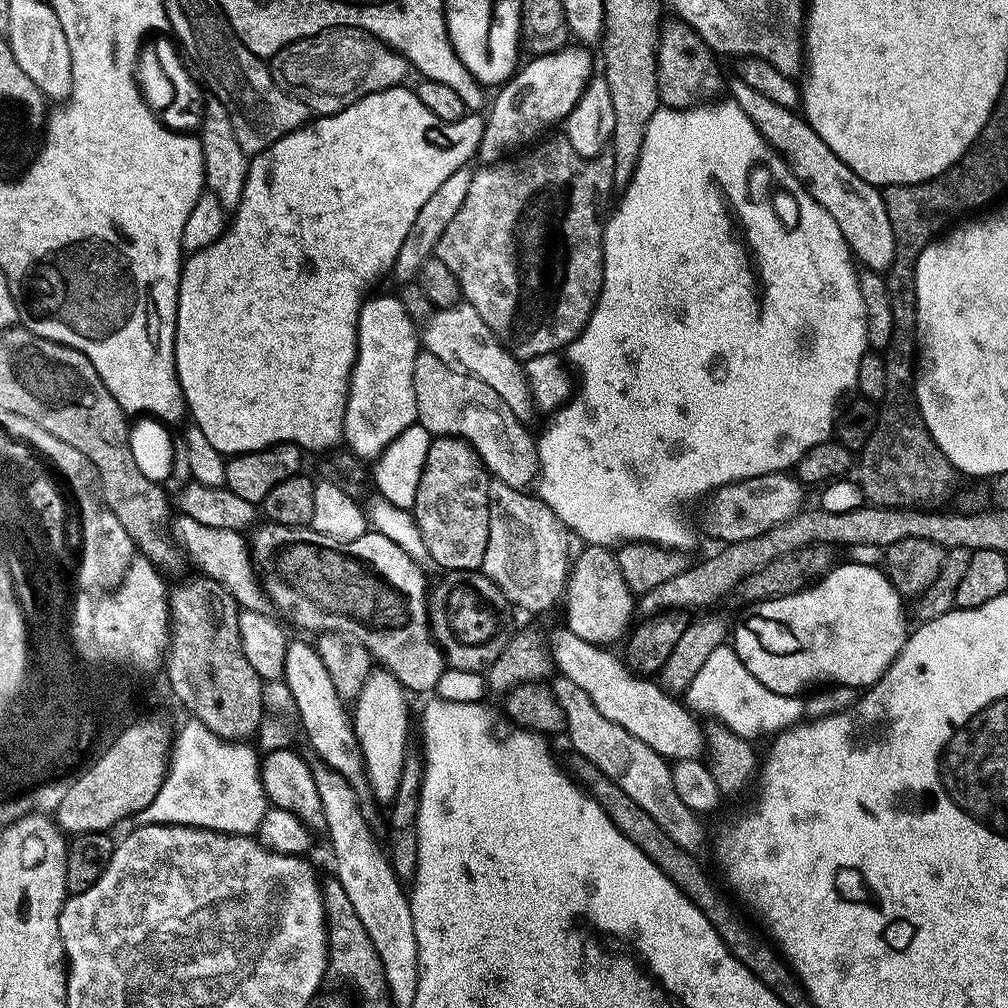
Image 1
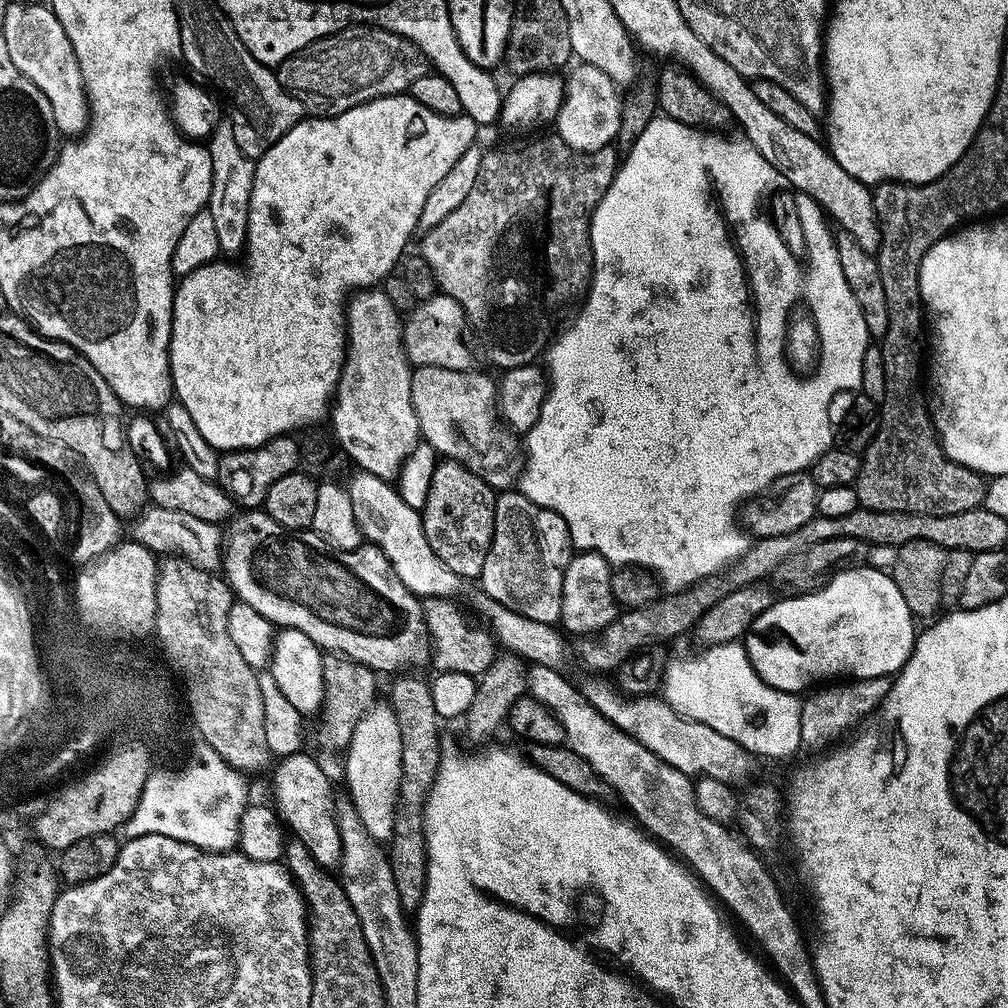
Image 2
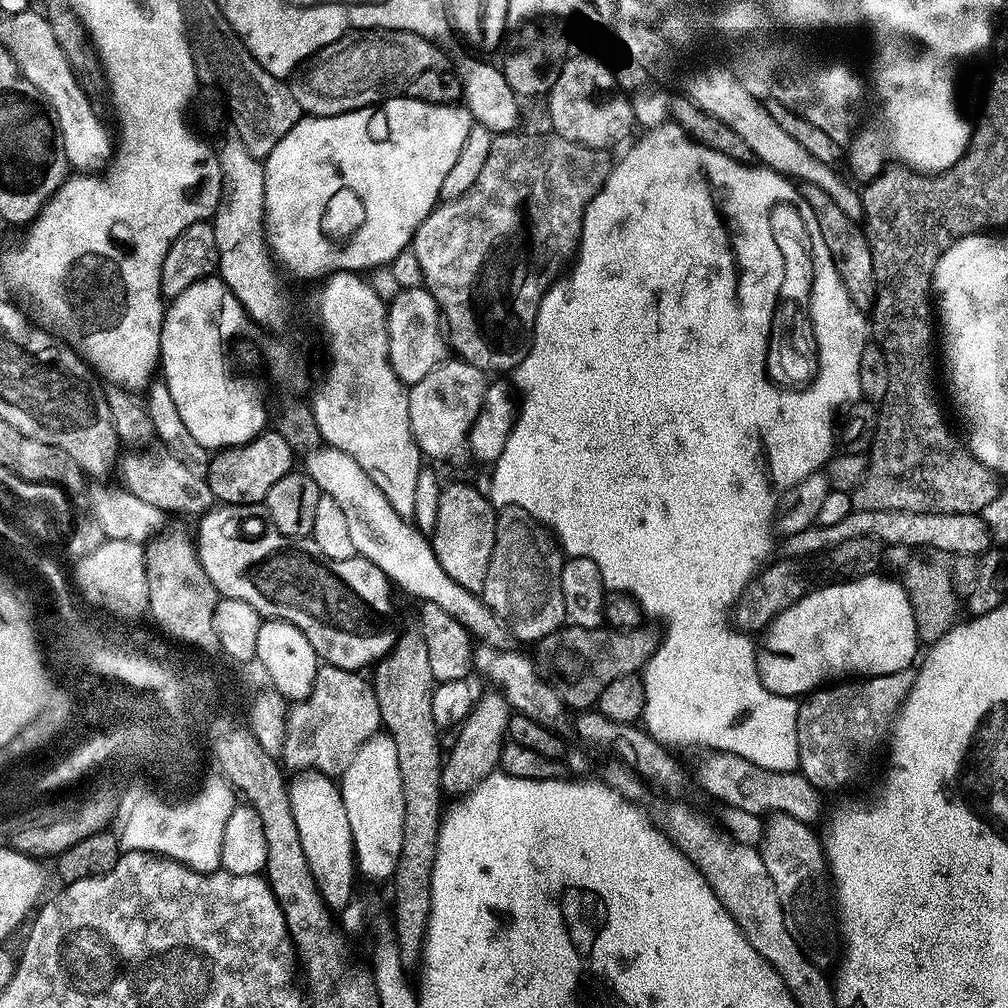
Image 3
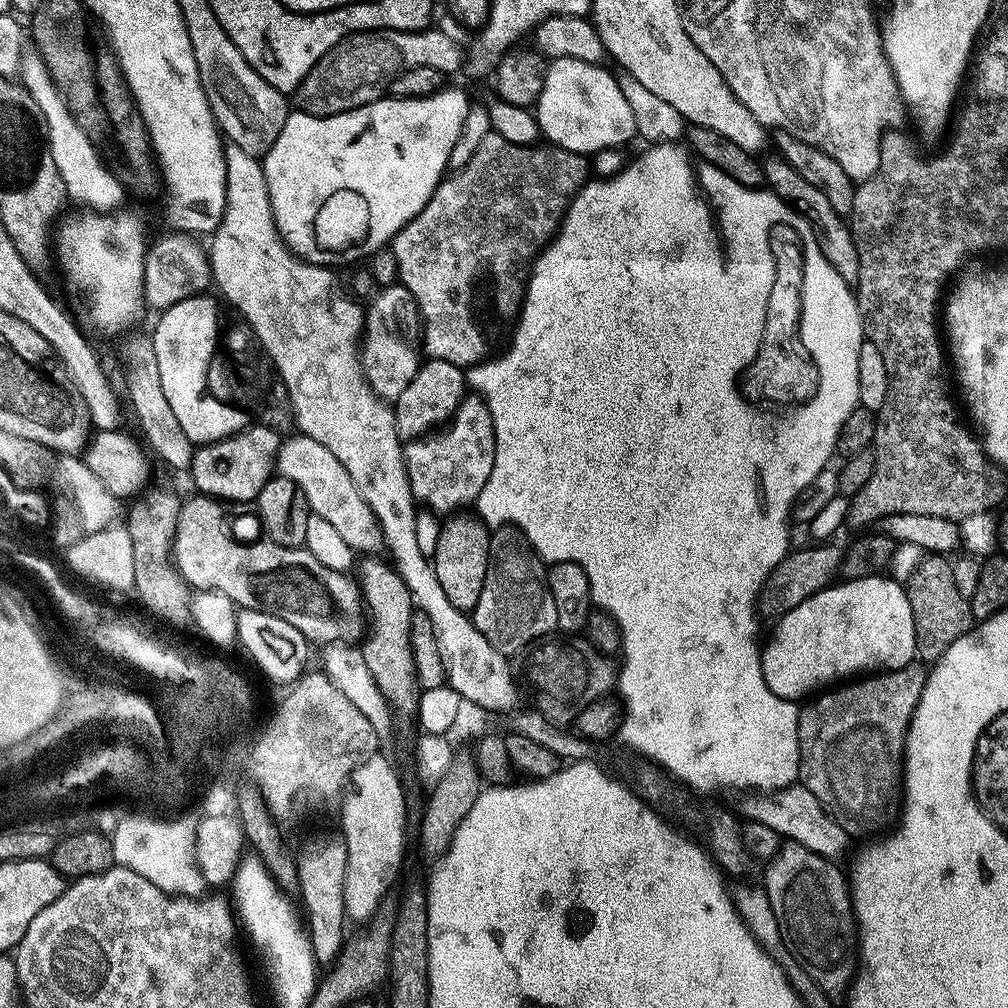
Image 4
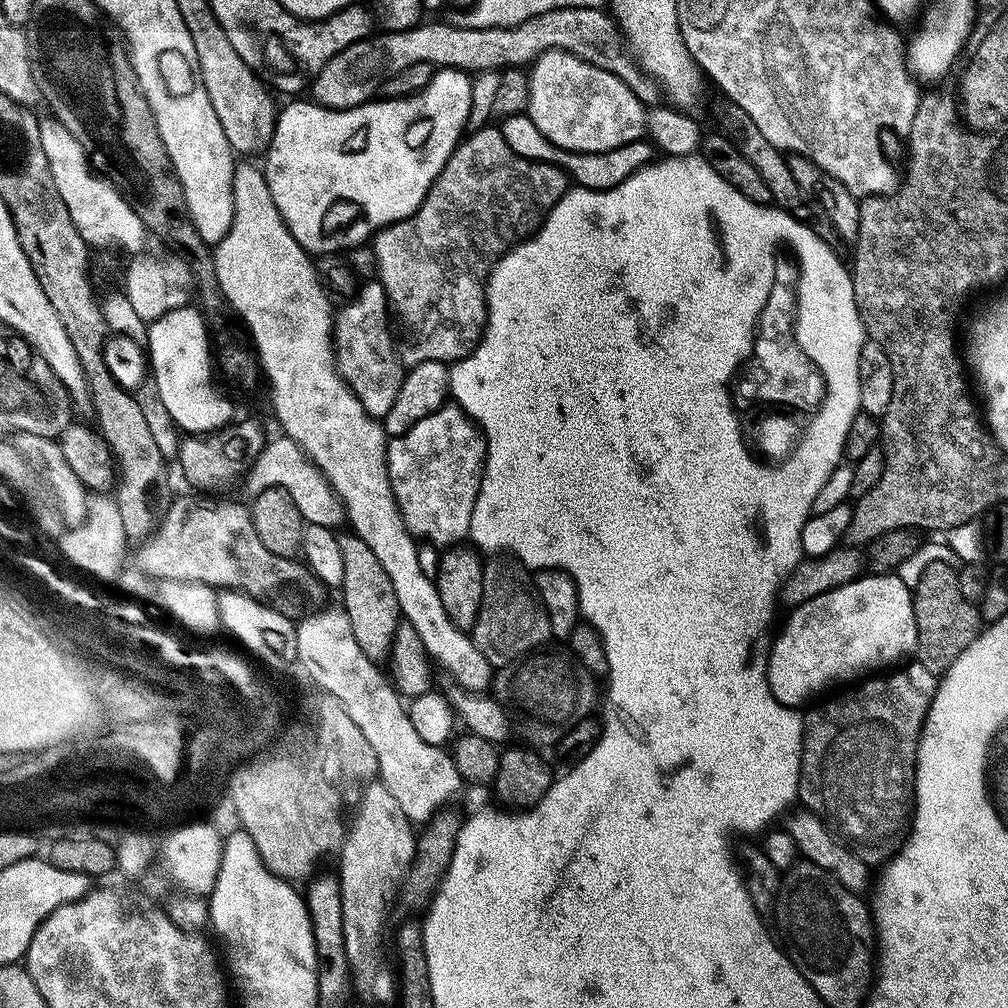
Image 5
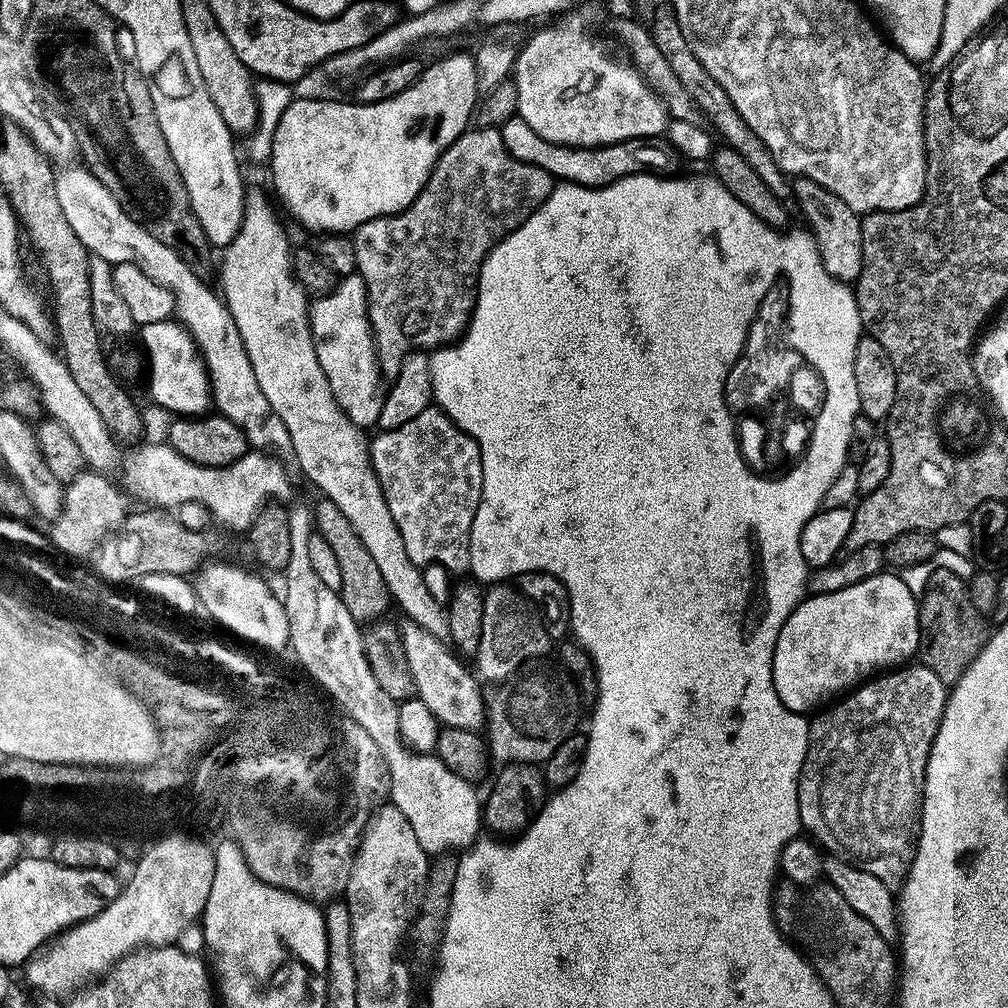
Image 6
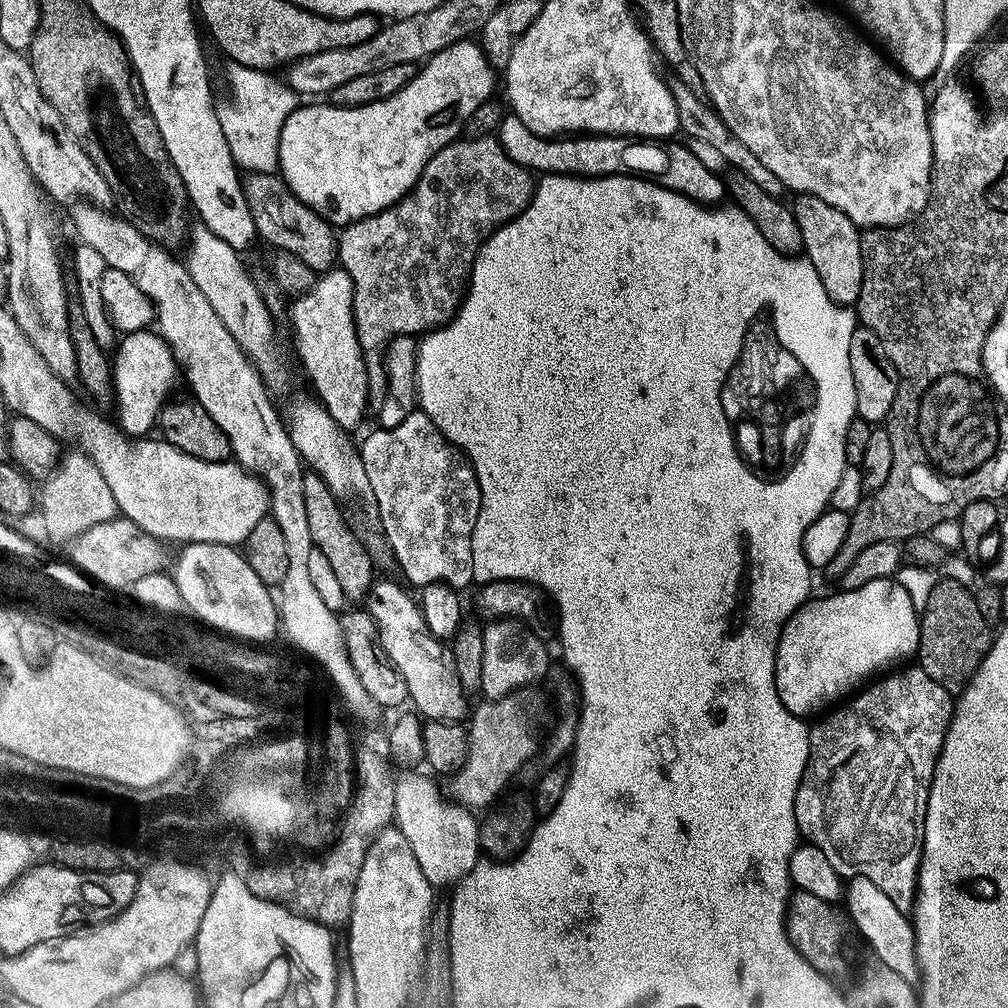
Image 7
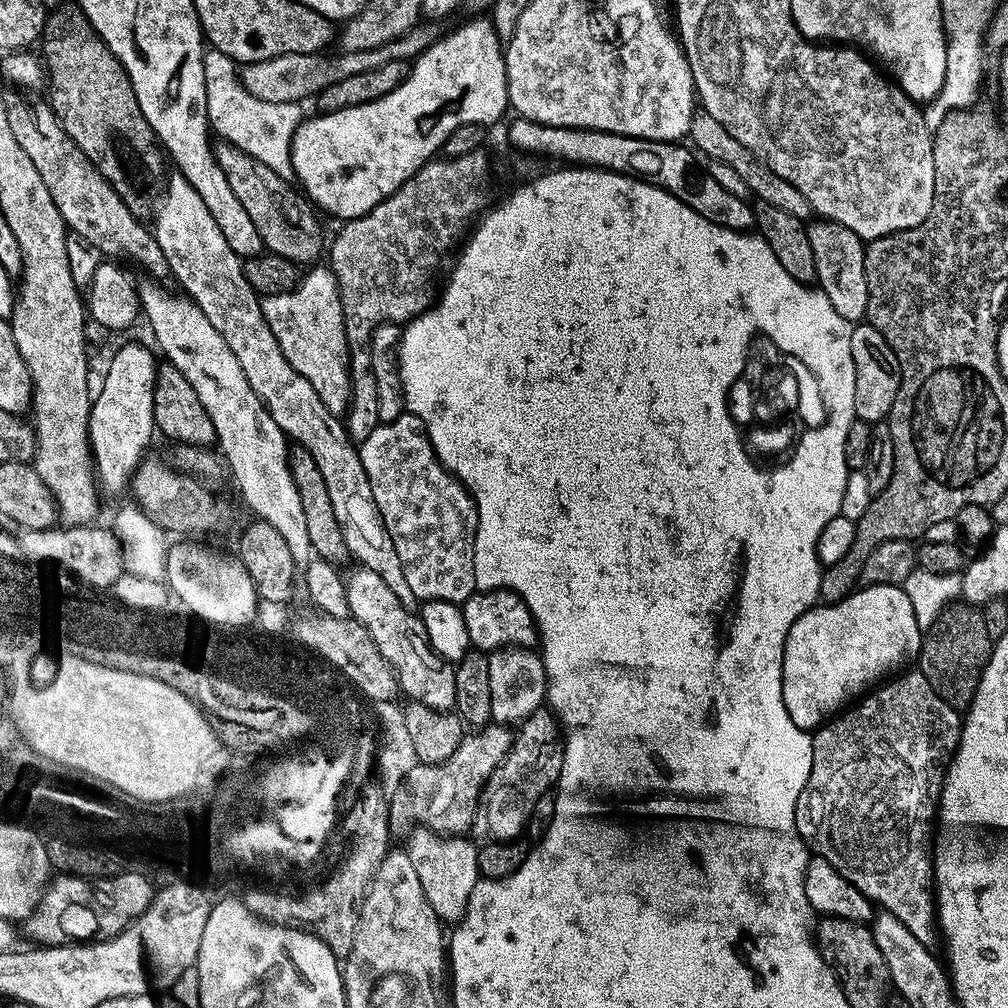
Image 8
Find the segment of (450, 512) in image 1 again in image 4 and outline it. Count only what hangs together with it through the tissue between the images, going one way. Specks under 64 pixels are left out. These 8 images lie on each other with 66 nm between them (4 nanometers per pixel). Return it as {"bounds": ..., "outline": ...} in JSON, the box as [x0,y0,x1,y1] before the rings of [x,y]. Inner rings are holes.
{"bounds":[431,514,490,610],"outline":[[[468,514],[449,515],[441,523],[438,546],[431,566],[452,605],[461,610],[471,610],[475,608],[478,598],[482,598],[482,586],[486,582],[490,555],[490,528],[475,515],[464,515]]]}

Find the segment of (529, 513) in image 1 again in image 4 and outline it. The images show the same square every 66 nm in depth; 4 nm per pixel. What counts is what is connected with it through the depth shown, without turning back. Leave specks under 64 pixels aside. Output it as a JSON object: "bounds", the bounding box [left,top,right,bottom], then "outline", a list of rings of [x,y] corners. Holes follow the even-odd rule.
{"bounds":[471,530,558,653],"outline":[[[500,530],[491,537],[482,598],[471,609],[472,625],[500,652],[523,653],[529,646],[557,631],[558,606],[550,594],[548,568],[516,530]]]}

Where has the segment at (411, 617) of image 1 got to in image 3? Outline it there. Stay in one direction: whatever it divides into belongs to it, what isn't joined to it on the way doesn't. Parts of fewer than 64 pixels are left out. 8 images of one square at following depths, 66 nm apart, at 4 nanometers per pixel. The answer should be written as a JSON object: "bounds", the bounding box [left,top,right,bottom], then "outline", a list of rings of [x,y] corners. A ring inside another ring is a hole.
{"bounds":[194,504,398,670],"outline":[[[220,504],[199,517],[196,540],[194,536],[196,557],[217,593],[229,600],[246,602],[246,606],[254,606],[261,617],[293,624],[306,634],[310,646],[314,646],[317,657],[325,664],[349,670],[363,669],[363,664],[375,665],[398,639],[398,627],[392,621],[393,589],[388,577],[365,556],[331,560],[320,555],[315,547],[303,548],[299,539],[284,536],[263,515],[255,516],[252,512],[255,511],[248,506]]]}

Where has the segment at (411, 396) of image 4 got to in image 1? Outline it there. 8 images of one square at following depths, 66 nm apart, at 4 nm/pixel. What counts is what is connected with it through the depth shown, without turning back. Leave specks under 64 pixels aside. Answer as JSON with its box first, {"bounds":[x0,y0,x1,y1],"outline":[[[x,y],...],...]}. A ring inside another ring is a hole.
{"bounds":[414,350,540,490],"outline":[[[422,350],[415,358],[414,392],[417,423],[433,436],[458,436],[467,441],[479,453],[480,460],[483,461],[489,475],[500,480],[504,485],[524,490],[537,481],[540,459],[537,454],[535,435],[530,434],[528,426],[517,419],[510,406],[507,406],[506,402],[501,400],[501,396],[486,382],[449,368],[441,359],[434,357],[434,354]]]}

